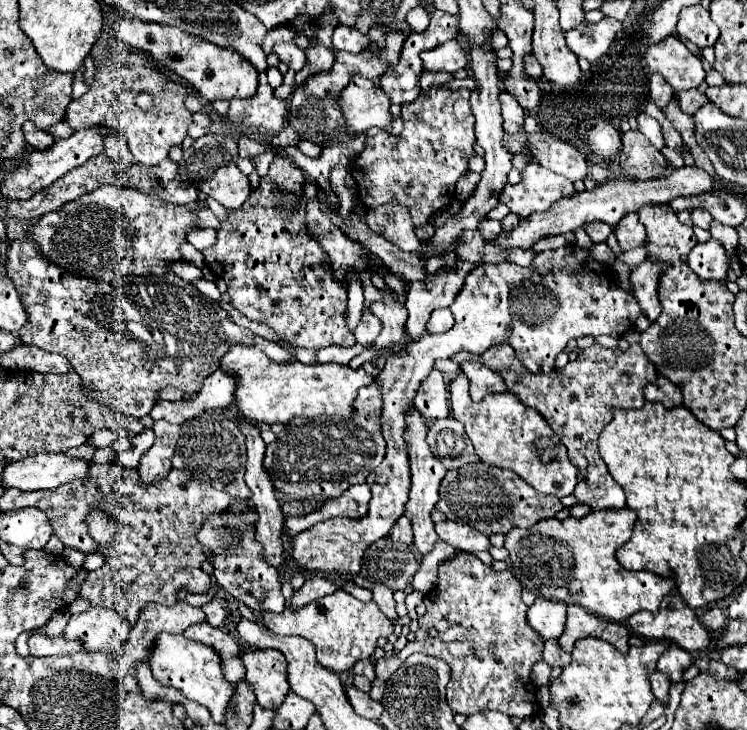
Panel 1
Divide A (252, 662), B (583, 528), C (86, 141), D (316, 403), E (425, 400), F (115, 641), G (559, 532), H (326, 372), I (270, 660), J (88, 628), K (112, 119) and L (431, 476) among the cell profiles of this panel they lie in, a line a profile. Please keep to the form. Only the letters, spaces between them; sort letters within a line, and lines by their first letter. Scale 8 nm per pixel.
A I
B G
C
D H
E
F J
K
L

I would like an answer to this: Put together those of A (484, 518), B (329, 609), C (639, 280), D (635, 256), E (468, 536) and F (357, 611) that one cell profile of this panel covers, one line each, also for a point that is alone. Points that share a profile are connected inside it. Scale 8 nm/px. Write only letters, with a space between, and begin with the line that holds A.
A
B F
C
D
E

